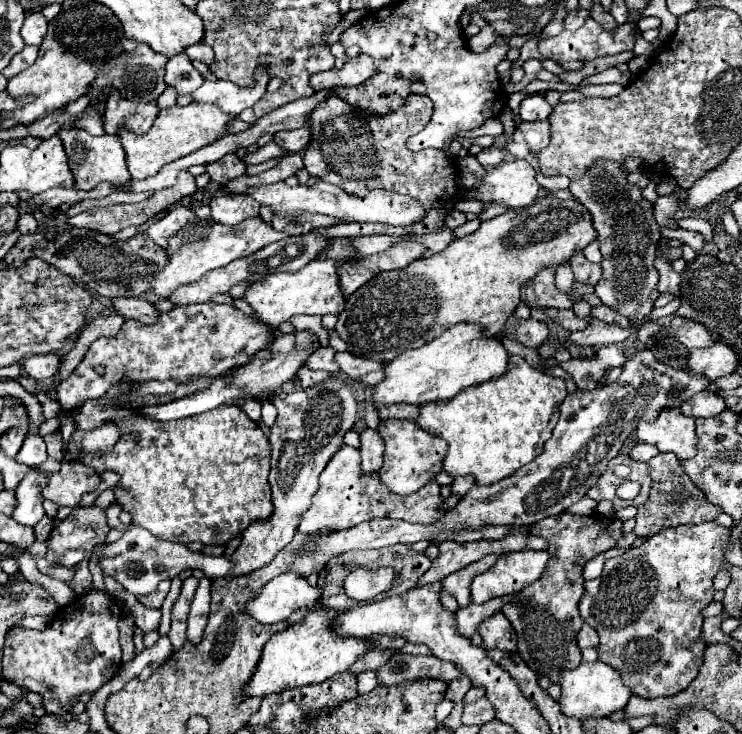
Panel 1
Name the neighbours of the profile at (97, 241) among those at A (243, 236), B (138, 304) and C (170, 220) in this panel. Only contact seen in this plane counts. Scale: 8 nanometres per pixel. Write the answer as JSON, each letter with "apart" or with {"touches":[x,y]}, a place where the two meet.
{"A":{"touches":[160,269]},"B":{"touches":[125,297]},"C":{"touches":[154,241]}}

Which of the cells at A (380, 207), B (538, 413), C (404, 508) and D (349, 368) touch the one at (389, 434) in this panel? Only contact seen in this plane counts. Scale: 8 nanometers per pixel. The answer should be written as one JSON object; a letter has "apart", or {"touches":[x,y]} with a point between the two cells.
{"A":"apart","B":{"touches":[437,437]},"C":{"touches":[398,493]},"D":"apart"}

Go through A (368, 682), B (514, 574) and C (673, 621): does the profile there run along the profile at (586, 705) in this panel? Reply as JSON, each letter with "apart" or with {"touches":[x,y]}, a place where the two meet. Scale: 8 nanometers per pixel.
{"A":"apart","B":"apart","C":{"touches":[619,673]}}

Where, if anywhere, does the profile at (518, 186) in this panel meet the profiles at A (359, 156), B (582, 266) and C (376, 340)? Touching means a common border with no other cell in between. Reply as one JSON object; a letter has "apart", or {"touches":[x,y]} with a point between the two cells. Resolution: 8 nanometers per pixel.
{"A":{"touches":[458,180]},"B":"apart","C":{"touches":[521,207]}}

